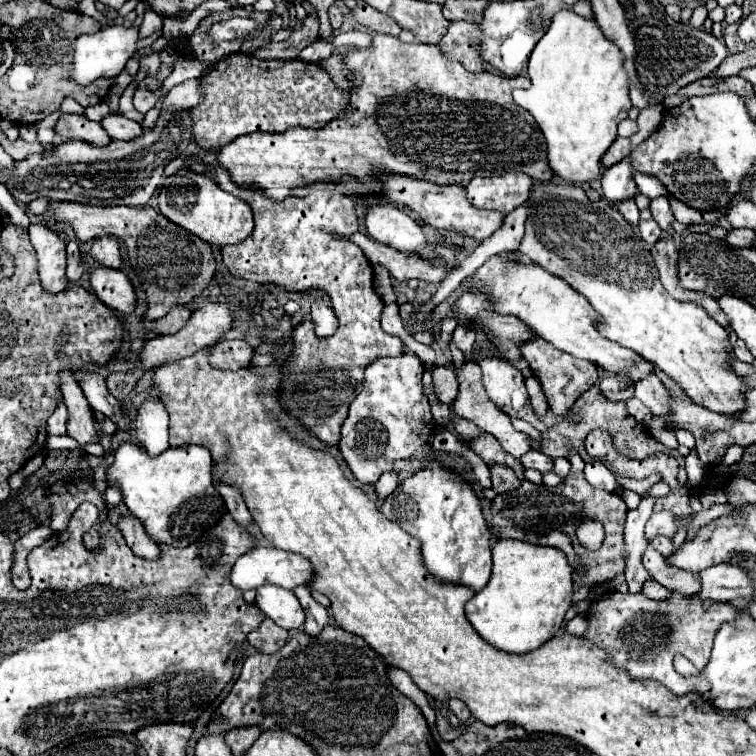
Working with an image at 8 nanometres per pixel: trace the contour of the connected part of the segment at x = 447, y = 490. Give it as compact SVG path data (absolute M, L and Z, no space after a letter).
M431 463L401 481L395 493L385 497L381 513L421 541L421 557L427 573L441 583L463 585L479 591L491 577L489 527L473 489L449 469Z

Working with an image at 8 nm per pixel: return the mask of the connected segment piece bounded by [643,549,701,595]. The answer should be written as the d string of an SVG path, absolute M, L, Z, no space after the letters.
M647 549L645 551L643 565L645 565L645 569L651 573L651 577L657 583L661 583L663 587L667 587L671 591L679 591L679 593L691 595L691 593L697 593L701 589L701 583L697 581L697 577L693 573L669 565L661 557L661 553L657 553L655 549Z

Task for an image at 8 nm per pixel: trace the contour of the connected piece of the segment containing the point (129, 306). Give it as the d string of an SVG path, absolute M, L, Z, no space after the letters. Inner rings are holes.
M95 267L89 273L89 283L93 293L107 305L125 313L131 313L135 307L135 291L131 281L119 269Z

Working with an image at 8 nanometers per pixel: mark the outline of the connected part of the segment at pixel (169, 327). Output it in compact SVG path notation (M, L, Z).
M173 305L173 309L169 309L169 313L157 321L153 321L153 329L157 333L163 333L163 335L169 335L169 333L175 333L179 331L187 321L189 321L191 313L187 307L181 307L181 305Z

